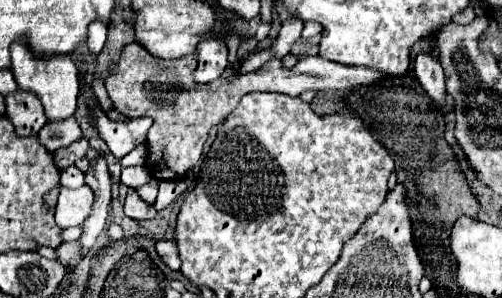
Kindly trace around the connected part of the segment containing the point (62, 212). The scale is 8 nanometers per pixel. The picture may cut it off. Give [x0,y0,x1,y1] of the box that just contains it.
[54,185,94,229]

